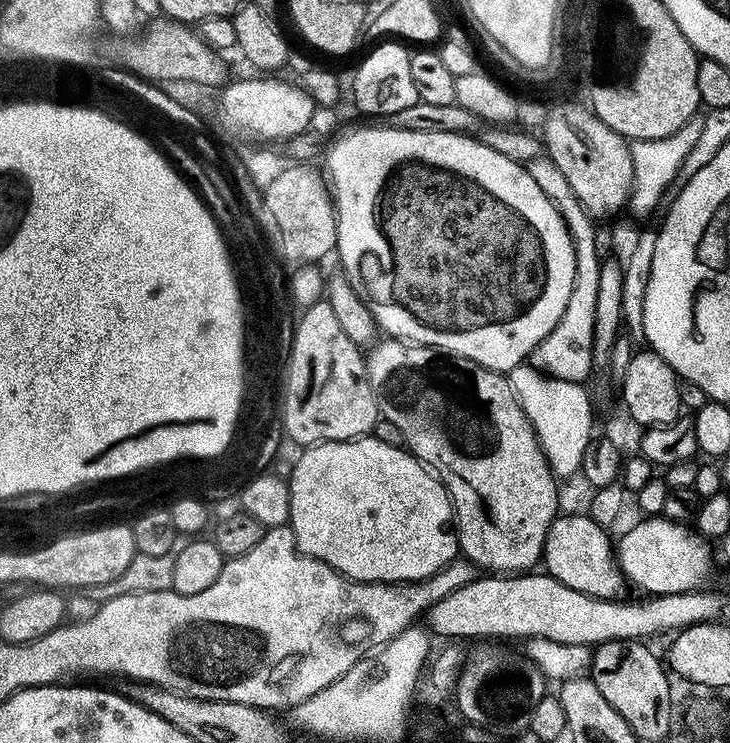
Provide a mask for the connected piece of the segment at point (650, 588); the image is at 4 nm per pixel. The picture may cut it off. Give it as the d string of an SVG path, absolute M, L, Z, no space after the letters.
M663 515L643 518L638 526L618 540L616 563L629 585L637 584L641 593L665 596L703 589L712 568L712 548L707 539L687 523L665 519Z

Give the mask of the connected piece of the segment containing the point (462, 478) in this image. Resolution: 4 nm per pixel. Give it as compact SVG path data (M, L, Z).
M384 338L379 342L373 343L370 351L366 356L366 367L368 370L368 381L372 387L372 392L376 396L376 406L379 415L383 419L394 422L394 426L398 426L398 430L402 430L402 438L407 451L411 452L421 464L431 469L447 490L448 497L452 500L456 539L460 542L460 552L463 559L470 564L475 564L477 569L483 570L488 574L524 574L529 570L535 569L532 567L541 563L544 554L546 534L550 530L553 520L558 515L558 480L552 471L552 467L548 464L548 459L544 457L543 450L540 449L536 431L532 428L532 421L526 418L526 414L520 405L520 400L512 388L511 379L505 373L483 368L482 365L475 364L472 360L441 352L439 348L428 348L424 344L414 344L406 340Z

